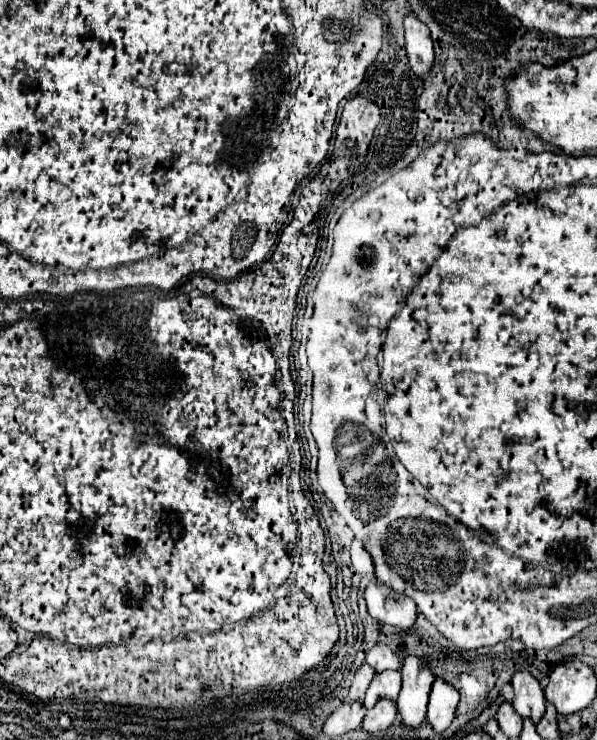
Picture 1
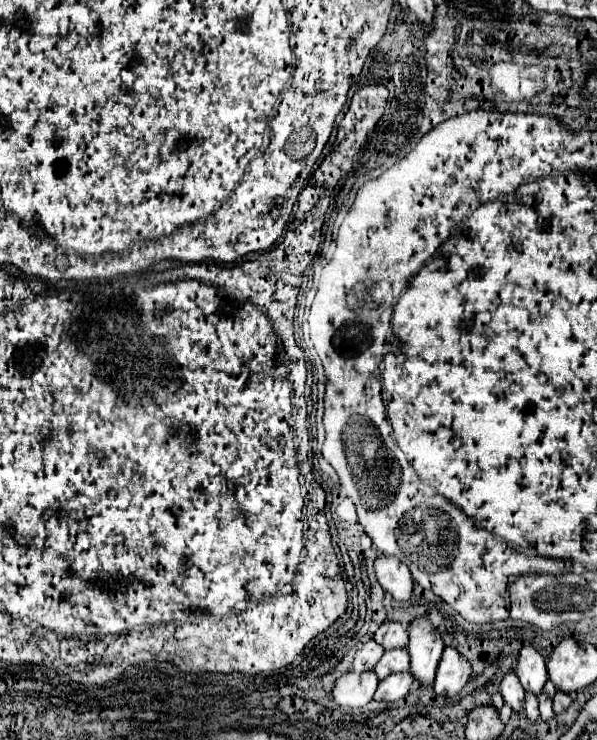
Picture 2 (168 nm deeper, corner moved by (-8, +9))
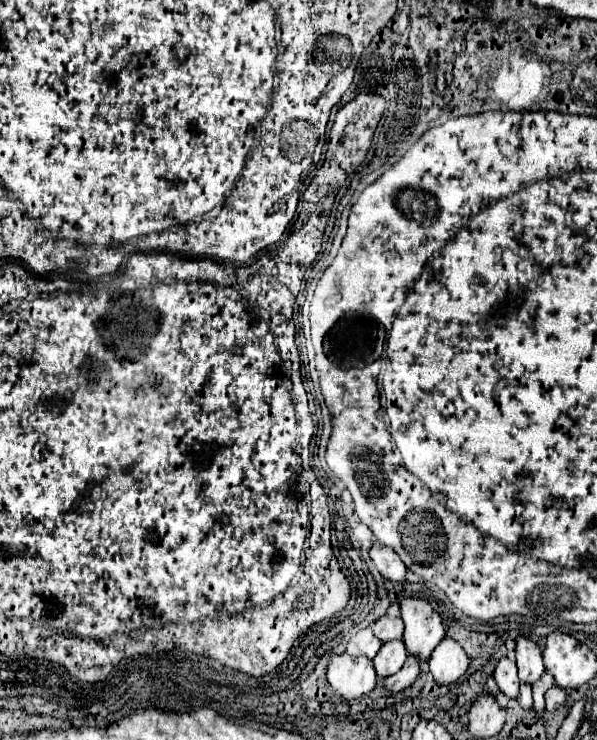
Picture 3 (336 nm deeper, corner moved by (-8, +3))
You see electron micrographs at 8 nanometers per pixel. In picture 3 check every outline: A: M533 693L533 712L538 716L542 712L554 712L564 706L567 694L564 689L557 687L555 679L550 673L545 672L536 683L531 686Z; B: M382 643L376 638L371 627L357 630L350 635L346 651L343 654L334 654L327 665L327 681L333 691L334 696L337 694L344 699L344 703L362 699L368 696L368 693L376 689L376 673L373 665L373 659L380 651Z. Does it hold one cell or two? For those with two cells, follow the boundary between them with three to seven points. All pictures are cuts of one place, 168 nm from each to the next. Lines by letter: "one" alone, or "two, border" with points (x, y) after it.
A: two, border (554, 683), (544, 694), (545, 710)
B: two, border (345, 652), (350, 655), (362, 655), (372, 661)

